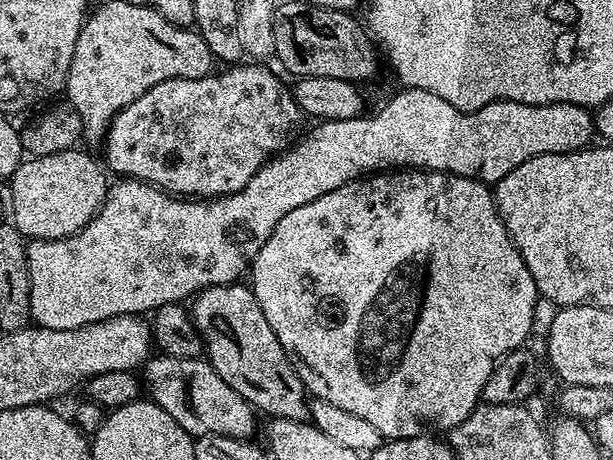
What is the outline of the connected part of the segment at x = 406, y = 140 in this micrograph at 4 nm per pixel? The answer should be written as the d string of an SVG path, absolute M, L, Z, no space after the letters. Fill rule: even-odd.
M402 88L400 92L395 94L382 109L375 110L373 114L370 112L368 115L362 115L355 119L339 119L338 121L323 121L314 124L314 129L305 138L302 136L296 144L286 149L284 153L267 162L251 179L251 183L247 183L247 187L243 187L234 193L229 193L225 197L186 199L167 193L163 189L158 189L156 185L149 185L146 181L137 181L134 177L114 180L114 185L112 182L108 186L105 202L101 204L101 210L75 235L64 237L63 239L55 239L54 241L30 240L26 244L27 267L29 268L29 278L31 279L32 324L42 329L71 331L79 327L87 327L91 323L106 321L112 317L145 315L150 311L155 311L161 305L184 302L207 287L232 285L238 279L244 278L241 277L244 273L246 276L247 270L259 255L263 243L267 243L267 239L271 239L271 231L275 231L275 227L279 227L279 219L283 219L283 215L287 215L287 211L295 211L295 207L303 207L303 203L311 203L311 199L319 199L319 195L327 195L331 191L335 191L335 187L343 187L348 181L356 181L366 175L382 171L400 171L408 168L428 169L430 171L454 173L460 177L473 177L476 181L496 183L502 181L507 175L511 175L511 171L515 171L515 167L519 167L519 163L527 163L527 159L538 157L544 153L573 153L576 149L586 148L592 142L589 140L595 137L594 114L583 105L572 105L571 103L528 105L527 103L515 103L514 101L492 101L487 103L487 107L479 107L474 113L464 113L459 111L459 107L451 107L451 103L447 103L447 99L439 99L439 95L435 95L431 91Z

